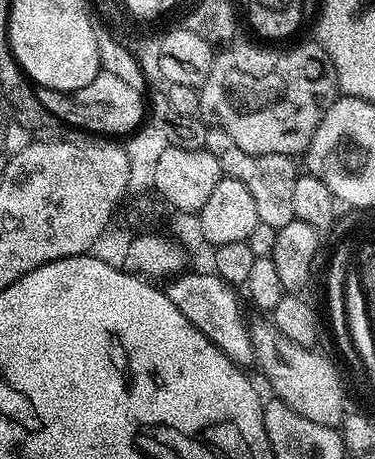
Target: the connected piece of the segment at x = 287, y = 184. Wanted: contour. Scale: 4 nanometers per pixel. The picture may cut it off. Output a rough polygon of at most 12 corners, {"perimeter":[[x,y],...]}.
{"perimeter":[[224,129],[204,150],[256,201],[259,223],[295,219],[300,167],[280,153],[244,153]]}

